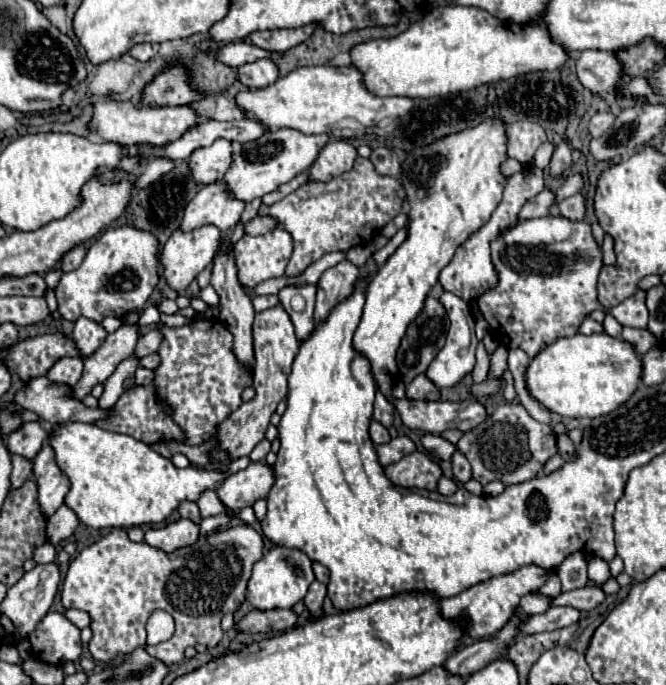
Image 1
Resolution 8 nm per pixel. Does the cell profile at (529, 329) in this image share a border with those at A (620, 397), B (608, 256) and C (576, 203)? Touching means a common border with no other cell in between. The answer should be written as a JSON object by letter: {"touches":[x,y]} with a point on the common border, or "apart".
{"A":{"touches":[554,341]},"B":{"touches":[601,255]},"C":{"touches":[569,219]}}

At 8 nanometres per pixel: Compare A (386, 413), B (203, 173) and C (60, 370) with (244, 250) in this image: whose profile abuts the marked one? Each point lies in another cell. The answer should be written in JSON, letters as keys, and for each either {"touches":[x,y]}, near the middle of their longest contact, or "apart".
{"A":"apart","B":"apart","C":"apart"}

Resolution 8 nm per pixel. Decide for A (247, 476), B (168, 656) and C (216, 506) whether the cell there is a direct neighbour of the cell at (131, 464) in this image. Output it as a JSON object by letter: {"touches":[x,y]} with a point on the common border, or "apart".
{"A":{"touches":[232,473]},"B":{"touches":[119,527]},"C":{"touches":[203,490]}}

